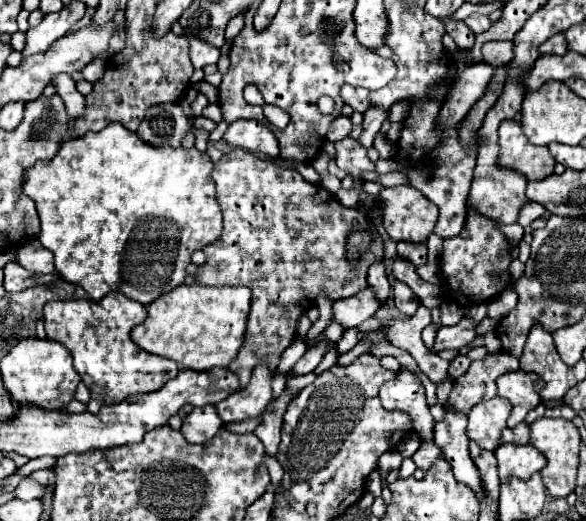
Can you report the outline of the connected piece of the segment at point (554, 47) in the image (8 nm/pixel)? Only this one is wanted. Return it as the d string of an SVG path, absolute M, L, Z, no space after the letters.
M558 33L558 35L550 37L550 41L544 41L538 51L540 51L542 55L548 55L548 53L558 53L558 55L562 55L562 53L566 53L568 47L566 47L564 33Z

